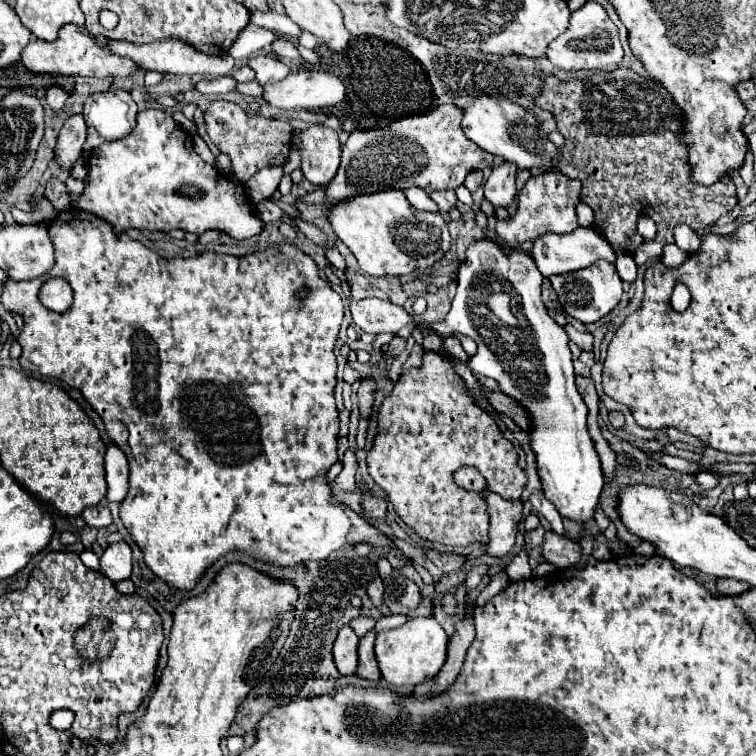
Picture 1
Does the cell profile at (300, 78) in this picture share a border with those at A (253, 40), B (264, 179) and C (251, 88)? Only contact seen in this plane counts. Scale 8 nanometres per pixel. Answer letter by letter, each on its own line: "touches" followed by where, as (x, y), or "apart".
A: apart
B: apart
C: touches (263, 92)

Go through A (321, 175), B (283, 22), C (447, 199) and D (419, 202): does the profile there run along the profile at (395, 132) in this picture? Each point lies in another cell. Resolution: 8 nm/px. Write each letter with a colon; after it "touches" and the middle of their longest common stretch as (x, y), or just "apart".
A: touches (338, 165)
B: apart
C: touches (441, 189)
D: touches (417, 187)

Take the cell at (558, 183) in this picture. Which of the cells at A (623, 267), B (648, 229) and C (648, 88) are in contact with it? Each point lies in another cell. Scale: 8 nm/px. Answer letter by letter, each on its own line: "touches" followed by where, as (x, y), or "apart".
A: apart
B: apart
C: touches (574, 178)

